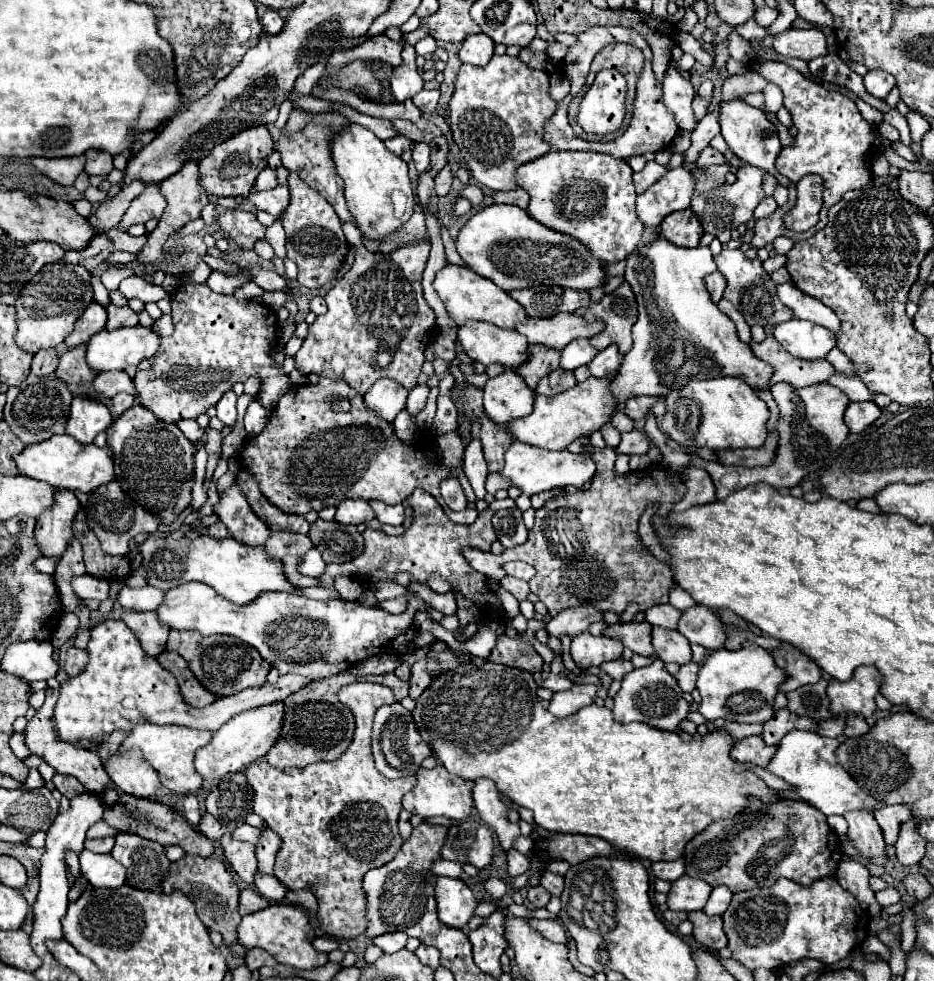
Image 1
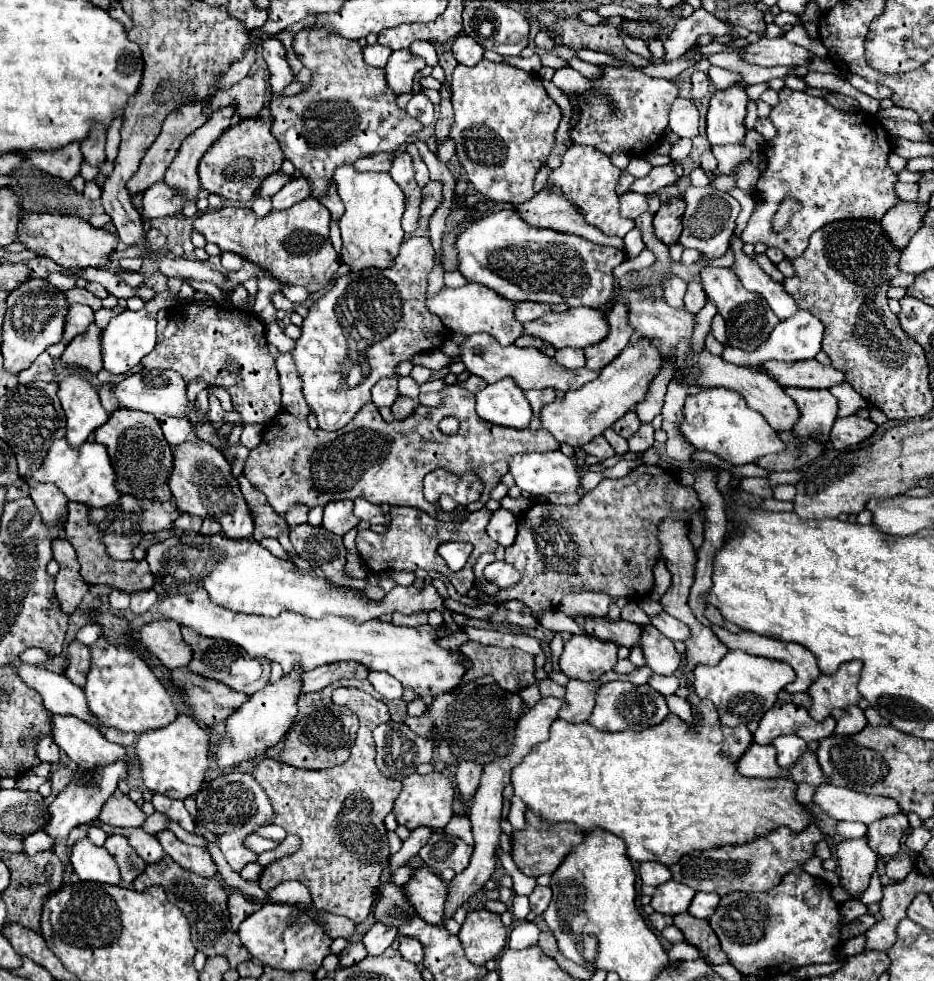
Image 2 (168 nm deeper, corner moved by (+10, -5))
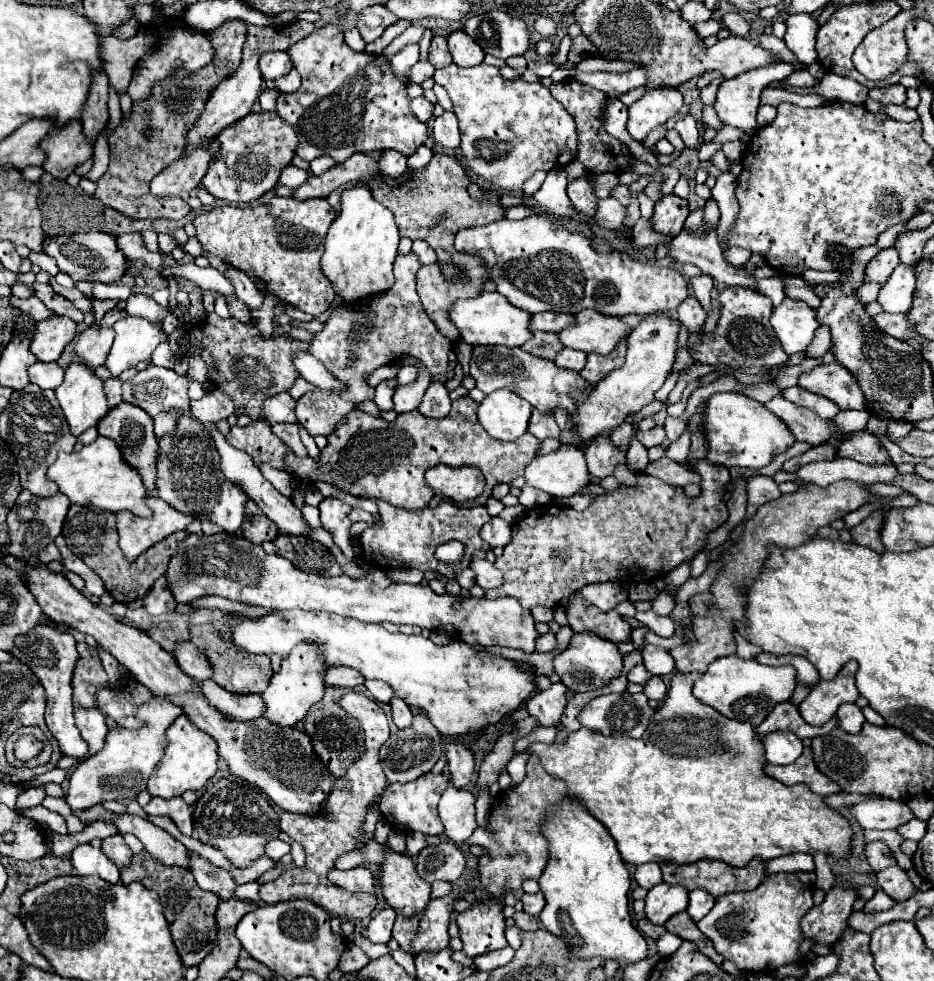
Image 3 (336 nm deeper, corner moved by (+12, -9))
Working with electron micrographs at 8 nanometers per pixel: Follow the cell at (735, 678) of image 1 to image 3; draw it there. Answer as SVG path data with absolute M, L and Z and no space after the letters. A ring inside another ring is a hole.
M738 656L716 658L708 670L694 682L694 696L718 710L726 718L748 722L754 728L772 712L774 704L790 700L796 688L796 670L792 666L764 666L756 660L742 660Z

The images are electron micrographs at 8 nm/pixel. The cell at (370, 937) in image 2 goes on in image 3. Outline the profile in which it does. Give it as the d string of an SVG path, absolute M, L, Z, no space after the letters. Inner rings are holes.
M392 908L380 910L368 924L366 928L366 938L374 944L388 944L392 938L392 926L396 920L396 912Z

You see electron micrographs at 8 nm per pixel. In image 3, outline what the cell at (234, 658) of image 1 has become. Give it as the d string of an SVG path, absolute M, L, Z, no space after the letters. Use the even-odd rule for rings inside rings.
M200 624L200 626L192 626L190 628L190 640L192 644L208 658L214 674L212 680L216 684L220 684L222 688L226 688L228 692L236 692L236 694L260 694L272 678L272 668L270 668L270 658L268 656L250 656L246 652L242 652L242 648L234 648L234 644L230 644L230 640L226 640L226 636L218 636L214 632L214 628L210 628L210 624Z

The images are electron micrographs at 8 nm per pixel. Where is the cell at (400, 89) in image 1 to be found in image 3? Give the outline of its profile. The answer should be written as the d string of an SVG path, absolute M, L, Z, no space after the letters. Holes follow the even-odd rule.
M410 44L406 48L402 48L394 58L392 58L392 72L394 76L408 84L410 82L410 68L418 62L418 44Z

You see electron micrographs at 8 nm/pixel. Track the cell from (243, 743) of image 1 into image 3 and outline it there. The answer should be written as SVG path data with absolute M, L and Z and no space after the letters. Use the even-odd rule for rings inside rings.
M298 644L298 648L294 648L286 660L282 660L280 672L272 676L268 688L262 692L262 700L266 704L264 718L280 728L292 728L304 720L308 708L324 694L322 668L326 668L326 664L318 660L318 652L314 652L314 648L306 648L306 644Z

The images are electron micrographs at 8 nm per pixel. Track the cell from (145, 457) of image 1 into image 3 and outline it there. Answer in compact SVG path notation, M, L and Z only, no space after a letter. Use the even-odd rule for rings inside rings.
M118 404L116 408L112 408L108 412L106 418L102 418L98 422L98 434L106 436L110 440L114 440L122 452L122 458L128 466L132 466L140 476L142 482L146 486L146 492L150 494L152 490L156 490L156 458L158 458L158 440L154 436L154 428L152 428L152 418L138 406L132 404Z

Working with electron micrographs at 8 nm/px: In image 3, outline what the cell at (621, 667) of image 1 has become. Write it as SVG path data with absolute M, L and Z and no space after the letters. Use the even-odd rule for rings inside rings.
M640 664L640 666L634 666L630 672L628 672L628 682L634 682L634 684L646 684L652 676L646 672L646 668Z

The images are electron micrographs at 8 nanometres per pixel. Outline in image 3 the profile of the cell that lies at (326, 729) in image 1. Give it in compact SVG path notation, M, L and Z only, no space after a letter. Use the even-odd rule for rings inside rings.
M326 688L324 698L314 704L314 708L308 710L304 718L304 732L312 738L312 746L320 762L330 770L332 776L342 776L352 760L362 756L364 752L364 736L362 728L358 726L358 720L352 718L348 712L344 712L338 704L336 698L346 694L348 690L342 688Z

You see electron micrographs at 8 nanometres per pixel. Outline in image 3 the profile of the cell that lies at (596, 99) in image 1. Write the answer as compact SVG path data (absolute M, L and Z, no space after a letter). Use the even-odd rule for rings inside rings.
M648 88L646 94L628 108L628 132L634 140L644 142L646 136L666 124L684 106L676 88Z

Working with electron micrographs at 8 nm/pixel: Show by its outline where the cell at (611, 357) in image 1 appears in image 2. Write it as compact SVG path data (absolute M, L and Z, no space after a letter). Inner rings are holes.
M472 334L466 338L466 342L460 346L462 350L462 362L466 364L466 370L478 378L482 378L484 382L498 382L502 378L514 378L516 384L522 390L544 390L544 388L554 388L554 390L578 390L580 386L584 386L586 382L594 380L598 376L598 372L592 372L588 368L580 368L580 370L566 370L562 366L550 364L550 358L536 350L536 348L518 348L518 346L500 346L496 342L496 338L486 336L486 334Z

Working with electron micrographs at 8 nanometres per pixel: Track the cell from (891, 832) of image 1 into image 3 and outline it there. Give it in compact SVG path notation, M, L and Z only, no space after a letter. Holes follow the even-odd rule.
M882 840L866 844L866 858L868 858L868 864L872 866L874 872L880 872L882 868L886 868L890 864L896 864L896 860L892 856L892 850Z

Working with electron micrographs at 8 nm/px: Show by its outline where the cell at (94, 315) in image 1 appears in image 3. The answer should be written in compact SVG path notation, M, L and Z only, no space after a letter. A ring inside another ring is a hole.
M50 316L38 322L38 332L32 340L32 352L40 362L54 362L60 358L66 344L76 336L76 322L66 316Z

